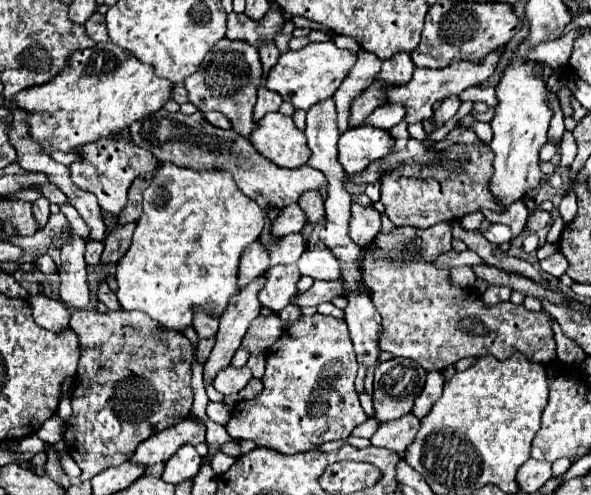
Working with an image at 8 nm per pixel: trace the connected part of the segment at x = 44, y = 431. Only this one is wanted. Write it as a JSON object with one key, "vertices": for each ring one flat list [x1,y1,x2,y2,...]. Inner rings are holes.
{"vertices":[[55,414,53,418,45,420,43,426,37,430,37,436,49,444,49,446,55,446,59,440,63,440,63,432,65,432,65,422]]}

